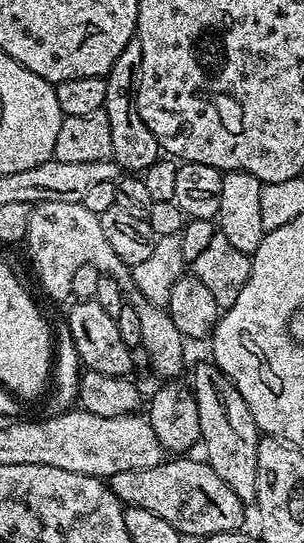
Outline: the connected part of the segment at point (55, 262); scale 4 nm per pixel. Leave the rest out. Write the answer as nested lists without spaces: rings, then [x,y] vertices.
[[[57,201],[38,204],[31,212],[25,247],[31,250],[39,283],[51,299],[68,298],[73,273],[77,273],[83,263],[93,265],[100,273],[106,273],[113,279],[127,281],[131,277],[131,268],[109,246],[109,240],[101,230],[99,216],[89,213],[83,203]]]

